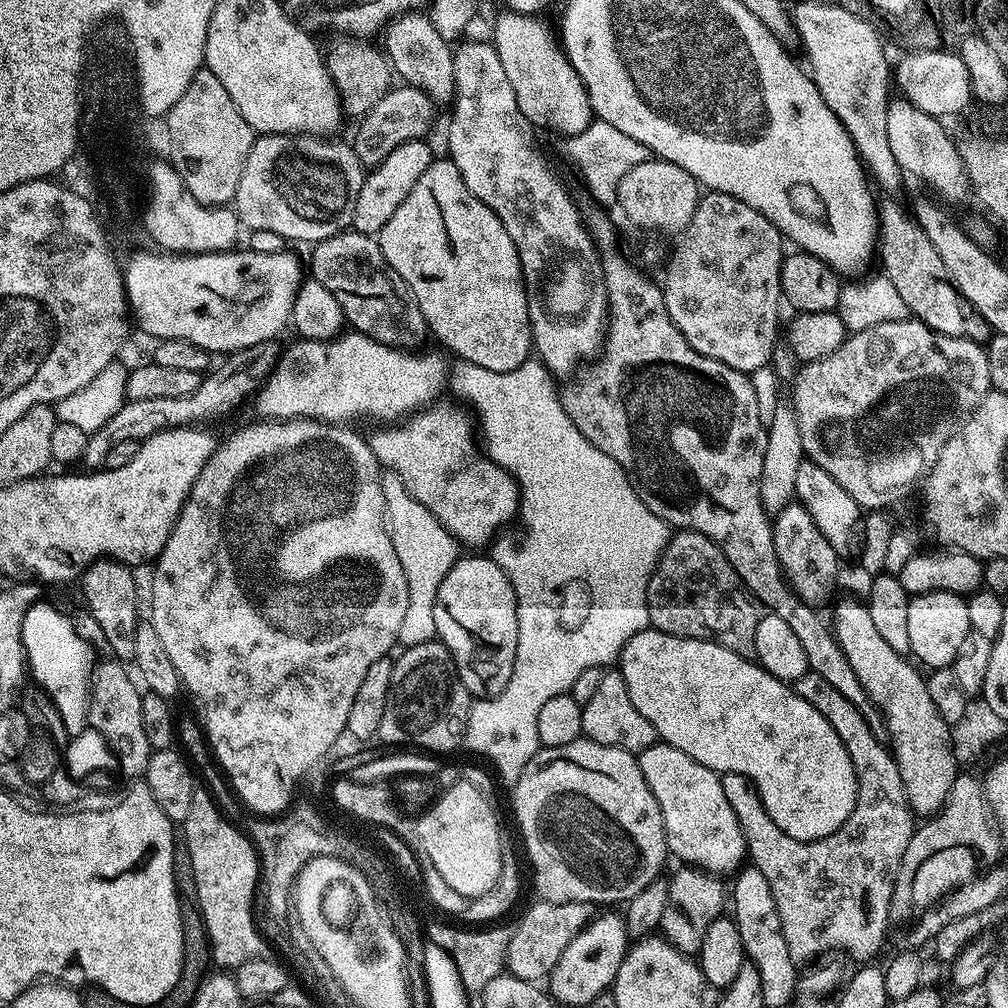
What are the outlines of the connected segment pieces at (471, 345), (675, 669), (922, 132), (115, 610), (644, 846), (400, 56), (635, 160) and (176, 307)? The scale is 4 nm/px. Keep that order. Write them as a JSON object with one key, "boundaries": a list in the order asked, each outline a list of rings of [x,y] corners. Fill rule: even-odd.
{"boundaries":[[[[433,159],[426,174],[414,182],[414,190],[406,194],[402,206],[394,210],[390,222],[382,226],[378,233],[380,249],[386,262],[402,274],[402,282],[410,286],[426,318],[429,333],[437,336],[456,358],[465,364],[486,366],[486,370],[518,370],[534,352],[518,250],[514,250],[514,242],[510,234],[506,234],[506,226],[502,226],[498,214],[470,194],[452,159],[443,159]]],[[[649,626],[643,632],[636,632],[624,644],[624,648],[620,651],[618,670],[630,690],[630,702],[634,702],[634,706],[638,706],[639,712],[654,726],[657,737],[663,743],[690,754],[690,758],[694,758],[702,766],[713,768],[718,774],[737,772],[743,776],[745,780],[754,785],[756,793],[760,795],[760,800],[764,804],[766,814],[770,814],[774,826],[778,826],[778,830],[782,830],[790,838],[821,840],[834,834],[834,830],[838,830],[842,826],[842,822],[846,822],[846,818],[850,818],[856,801],[854,762],[850,762],[850,754],[846,754],[846,746],[842,746],[842,738],[838,738],[832,721],[822,714],[818,714],[818,710],[814,710],[814,706],[810,706],[810,702],[806,702],[806,698],[797,694],[795,687],[771,676],[765,668],[760,667],[755,659],[734,654],[734,650],[726,650],[721,644],[715,644],[709,640],[671,636]],[[656,651],[660,651],[660,656],[656,656],[652,660],[652,652]]],[[[901,96],[891,99],[888,103],[886,131],[890,150],[893,151],[901,171],[909,177],[914,176],[924,181],[941,197],[938,198],[943,203],[960,204],[968,196],[971,197],[971,181],[965,174],[964,163],[955,139],[950,138],[942,124],[943,121],[939,117],[918,110],[913,103]]],[[[105,558],[96,560],[89,566],[78,581],[80,592],[84,595],[84,604],[87,615],[102,626],[105,645],[110,649],[111,655],[121,662],[135,661],[136,651],[136,580],[132,577],[133,569],[119,560]]],[[[581,738],[570,742],[566,746],[557,748],[541,747],[530,758],[530,762],[524,767],[524,774],[511,785],[512,808],[516,811],[516,820],[520,823],[520,832],[524,835],[524,848],[532,859],[532,880],[536,883],[536,896],[542,900],[557,900],[559,904],[604,904],[600,906],[616,906],[616,903],[632,900],[639,892],[646,890],[650,882],[654,882],[661,875],[660,867],[664,859],[669,859],[668,837],[664,835],[664,819],[662,810],[646,782],[646,778],[640,769],[640,761],[635,755],[614,746],[602,746],[598,742]]],[[[423,11],[405,12],[388,21],[383,33],[382,51],[392,65],[393,73],[405,85],[424,91],[436,106],[451,105],[456,95],[454,82],[454,48],[434,30],[434,22]],[[401,76],[401,78],[400,78]]],[[[593,119],[592,123],[586,126],[586,130],[582,130],[577,136],[567,137],[563,143],[569,162],[580,171],[589,194],[600,206],[615,205],[616,191],[622,178],[626,178],[626,174],[630,174],[634,166],[642,166],[642,162],[650,159],[646,146],[639,144],[635,138],[622,134],[622,130],[610,126],[610,122],[602,122],[598,119]]],[[[152,250],[156,252],[136,252],[128,260],[128,265],[123,265],[124,273],[124,291],[128,298],[128,306],[131,315],[140,323],[140,328],[148,336],[156,336],[157,341],[162,340],[185,340],[186,342],[194,342],[194,346],[202,346],[202,350],[206,350],[210,354],[216,352],[225,352],[231,354],[240,352],[244,348],[253,348],[259,344],[267,344],[277,339],[283,328],[287,329],[290,324],[292,307],[294,306],[294,298],[300,289],[302,273],[300,273],[300,260],[291,250],[285,250],[278,253],[256,253],[249,251],[248,256],[239,256],[239,251],[229,250],[226,252],[198,252],[195,254],[173,254],[163,250]]]]}

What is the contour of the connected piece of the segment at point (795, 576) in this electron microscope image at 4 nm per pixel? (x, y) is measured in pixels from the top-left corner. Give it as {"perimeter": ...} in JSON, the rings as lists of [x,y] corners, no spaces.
{"perimeter":[[[790,502],[772,520],[774,554],[778,554],[780,569],[784,572],[784,581],[792,588],[792,593],[802,602],[821,606],[828,595],[837,587],[838,553],[826,542],[822,530],[814,526],[810,514],[799,502]]]}

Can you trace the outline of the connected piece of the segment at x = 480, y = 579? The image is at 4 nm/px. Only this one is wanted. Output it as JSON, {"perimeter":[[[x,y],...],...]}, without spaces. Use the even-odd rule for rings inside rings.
{"perimeter":[[[464,554],[457,559],[450,574],[442,578],[442,586],[438,586],[438,598],[434,598],[434,626],[436,636],[450,650],[458,674],[473,697],[499,696],[511,685],[508,683],[512,680],[516,663],[518,664],[518,606],[510,578],[506,578],[502,566],[495,564],[491,555]]]}

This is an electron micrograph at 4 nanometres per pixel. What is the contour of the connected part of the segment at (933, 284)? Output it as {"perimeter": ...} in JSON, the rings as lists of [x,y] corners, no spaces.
{"perimeter":[[[884,198],[878,204],[878,264],[882,267],[882,274],[894,285],[894,290],[904,300],[909,313],[924,325],[930,326],[939,336],[965,337],[982,344],[987,341],[990,334],[988,324],[976,313],[970,312],[967,302],[951,283],[947,281],[946,266],[942,266],[942,257],[938,250],[934,250],[930,238],[926,238],[925,232],[918,226],[918,222],[912,217],[897,199]]]}

